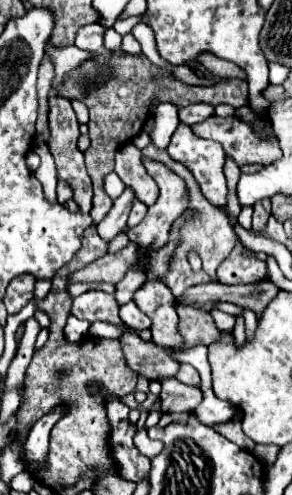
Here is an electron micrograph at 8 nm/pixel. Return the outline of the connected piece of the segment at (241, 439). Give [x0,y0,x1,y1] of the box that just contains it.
[214,420,254,450]

